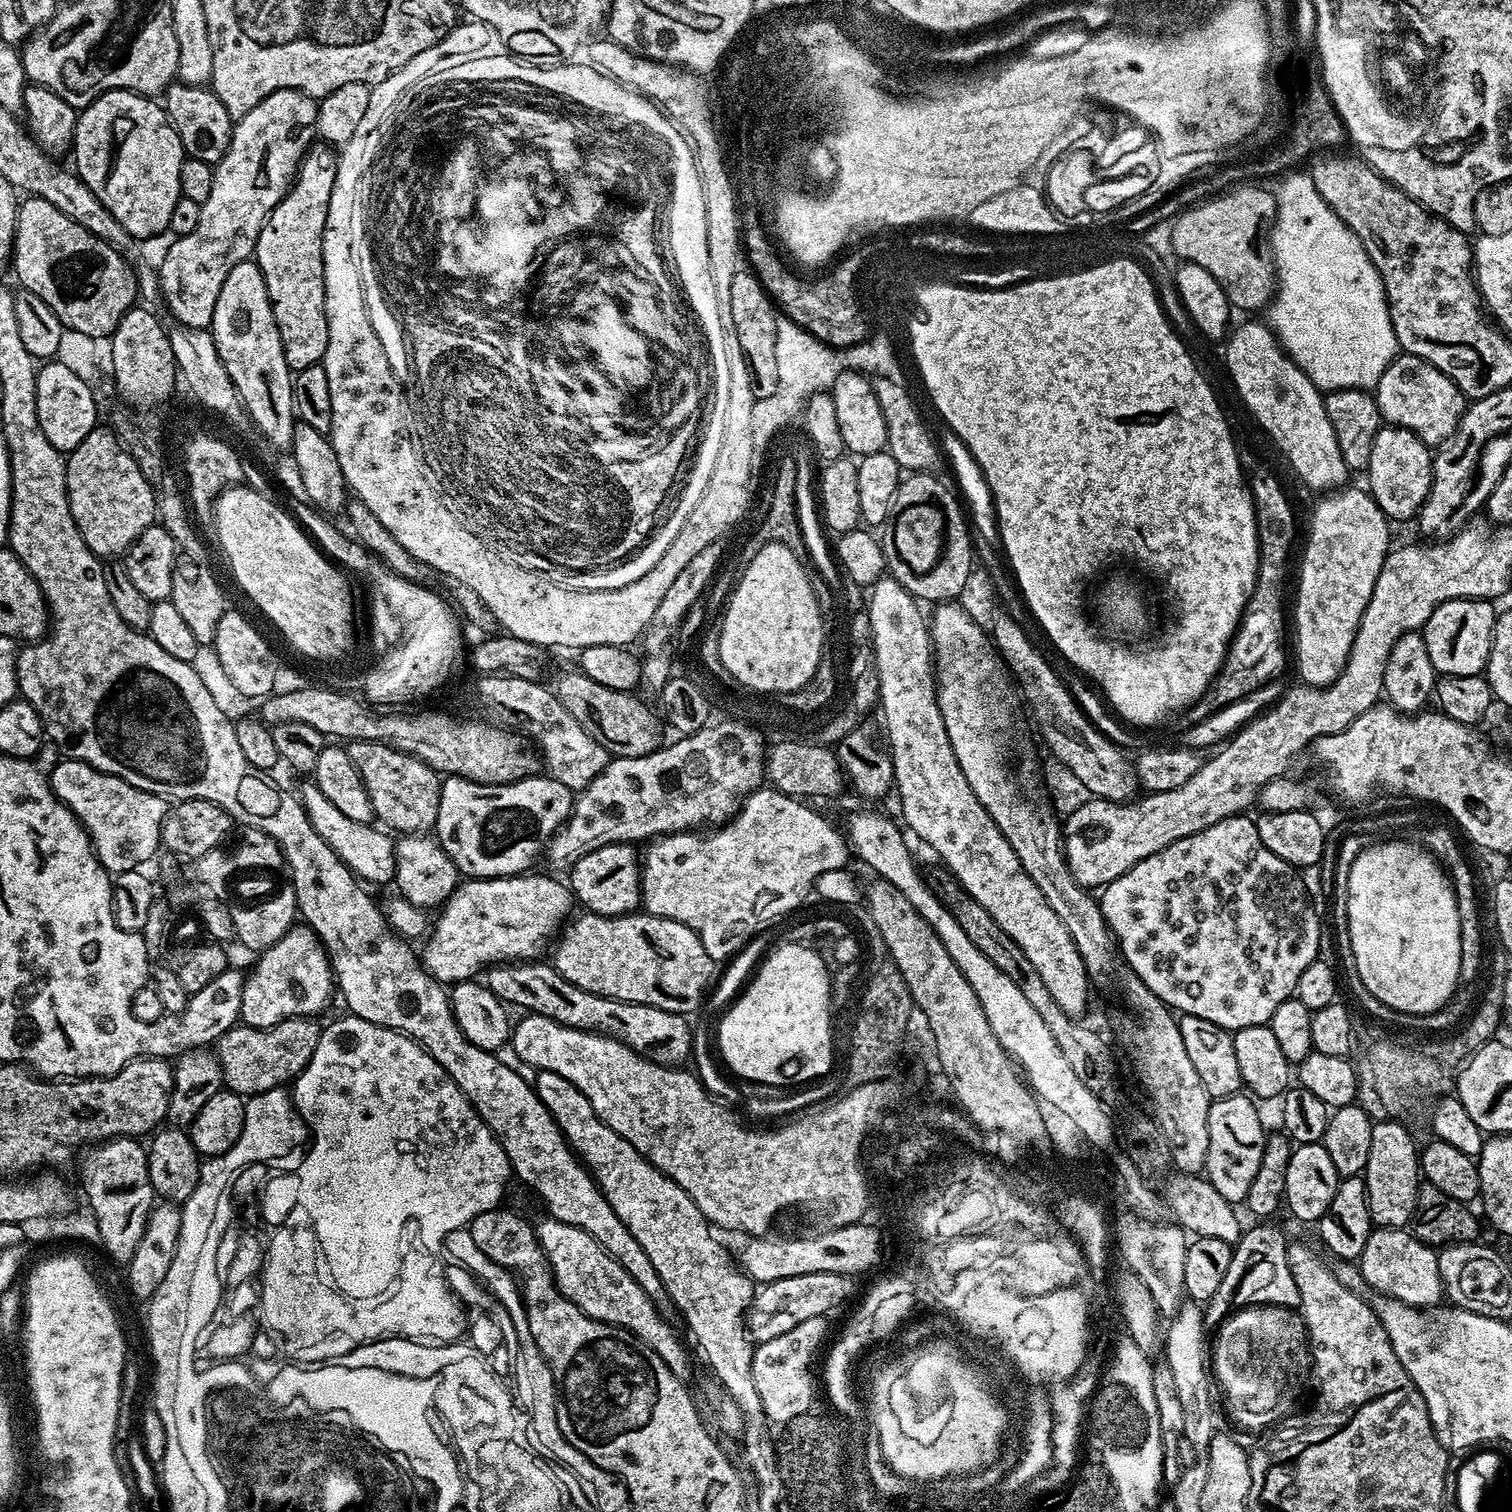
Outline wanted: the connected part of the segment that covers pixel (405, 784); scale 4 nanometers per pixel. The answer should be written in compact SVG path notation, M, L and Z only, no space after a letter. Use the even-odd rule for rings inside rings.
M354 740L347 749L368 792L375 819L381 825L396 834L424 834L435 829L442 780L434 770L418 758L378 741Z

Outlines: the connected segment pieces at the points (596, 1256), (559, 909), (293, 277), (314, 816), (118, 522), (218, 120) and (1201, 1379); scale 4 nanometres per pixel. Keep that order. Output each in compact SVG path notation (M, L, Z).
M544 1218L539 1225L535 1225L536 1238L544 1251L544 1258L552 1268L552 1279L556 1281L556 1288L578 1310L582 1310L590 1318L601 1320L607 1324L616 1324L634 1334L666 1366L674 1375L687 1377L688 1348L680 1341L680 1336L671 1328L669 1321L661 1314L654 1302L626 1274L626 1270L616 1259L586 1230L578 1230L578 1226L570 1226L566 1222L558 1222L551 1218Z
M521 874L519 876L493 876L491 880L482 880L479 878L468 878L463 882L457 884L452 892L452 897L443 904L439 909L438 915L435 917L434 923L430 928L430 935L427 937L428 945L422 951L422 963L428 973L430 973L436 980L445 986L451 986L461 980L471 980L477 974L475 972L483 973L486 966L493 964L502 964L505 962L532 962L537 959L536 956L544 948L544 939L547 936L555 937L561 931L562 925L569 919L572 904L574 905L574 897L570 891L569 885L564 884L563 879L557 878L555 875L547 874L548 876L532 876L533 874Z
M313 143L296 171L291 188L282 202L274 206L256 239L254 259L266 282L270 306L274 310L274 322L282 338L282 354L286 354L286 362L293 373L321 363L326 354L328 331L324 305L322 234L326 226L330 194L334 190L336 159L337 153L327 143Z
M314 782L301 786L298 799L300 805L308 811L310 822L322 838L322 842L326 842L326 846L330 846L330 850L338 854L340 861L355 874L357 880L368 886L391 885L395 881L396 845L393 837L383 827L354 822L354 818L346 818L346 814L342 814L342 810L338 810L334 802L327 800Z
M97 426L78 442L72 452L67 453L66 486L68 487L68 501L70 514L82 534L88 549L95 556L101 558L120 558L128 551L129 546L157 519L157 493L152 493L153 481L144 476L139 468L139 462L124 447L111 427Z
M173 82L163 93L162 107L168 114L168 123L178 134L185 153L194 159L215 166L226 154L234 127L234 118L222 106L215 92L208 86L190 86Z
M1189 1300L1181 1305L1177 1314L1171 1317L1167 1323L1162 1352L1166 1354L1164 1363L1170 1370L1170 1374L1174 1374L1174 1390L1178 1390L1178 1399L1182 1402L1182 1411L1186 1418L1184 1440L1187 1443L1192 1443L1200 1451L1200 1454L1204 1454L1207 1453L1212 1436L1218 1431L1218 1424L1212 1417L1212 1388L1214 1392L1214 1384L1210 1379L1204 1316L1200 1308L1199 1303Z

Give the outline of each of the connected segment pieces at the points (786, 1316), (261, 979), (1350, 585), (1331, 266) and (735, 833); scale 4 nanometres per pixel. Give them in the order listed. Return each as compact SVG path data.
M819 1272L818 1274L798 1274L794 1278L782 1278L763 1285L753 1295L752 1306L746 1313L746 1331L748 1339L761 1344L770 1338L778 1338L786 1326L806 1322L806 1318L823 1316L829 1310L836 1308L843 1300L852 1296L853 1277L842 1274Z
M307 926L291 928L278 942L264 949L257 960L243 984L240 1020L245 1027L264 1029L290 1017L319 1017L332 992L334 996L332 961L320 937Z
M1345 486L1316 504L1310 524L1315 529L1304 565L1300 591L1300 648L1294 660L1305 685L1327 688L1342 674L1362 614L1390 551L1390 521L1363 487Z
M1296 170L1285 175L1281 179L1285 180L1281 182L1280 189L1275 189L1274 192L1276 220L1272 223L1270 243L1272 245L1272 260L1276 264L1276 295L1272 297L1272 303L1266 309L1266 315L1268 315L1266 323L1272 329L1272 333L1276 335L1280 345L1284 347L1284 351L1288 353L1290 359L1307 374L1310 382L1314 382L1314 386L1320 389L1321 393L1327 394L1347 388L1375 389L1376 384L1382 378L1382 374L1392 365L1393 360L1398 355L1398 345L1390 318L1390 310L1388 309L1388 299L1384 293L1384 283L1370 258L1370 254L1366 254L1366 246L1362 246L1358 234L1354 234L1354 230L1350 230L1350 226L1346 226L1346 222L1342 222L1342 218L1338 218L1338 214L1334 214L1334 210L1330 208L1326 198L1322 198L1322 194L1318 194L1318 186L1314 186L1311 175L1307 171L1300 171L1304 170Z
M763 786L764 788L757 787L755 790L748 793L747 796L743 797L740 810L736 813L735 816L732 817L731 820L726 824L719 825L715 830L708 830L701 834L699 831L693 830L690 832L672 832L669 836L661 836L659 838L653 839L651 843L647 845L649 846L645 852L642 852L642 867L640 870L640 894L642 897L642 908L643 911L647 912L650 916L661 916L662 918L670 918L674 922L682 922L686 926L690 926L690 930L694 930L694 934L698 934L698 938L702 942L702 946L706 946L706 954L710 954L710 958L717 962L728 962L732 960L733 956L737 952L739 952L742 948L744 948L745 944L753 939L754 933L752 933L752 928L756 928L759 924L764 924L767 920L776 920L779 916L784 916L787 912L792 912L796 907L799 906L800 903L804 900L804 895L811 893L813 891L814 885L816 883L817 878L824 874L828 870L838 870L839 868L844 868L848 863L848 856L850 857L850 847L847 839L843 835L839 834L832 829L832 824L827 820L824 816L819 816L818 813L815 812L814 809L811 808L811 803L805 802L803 799L787 796L784 792L777 792L775 788L771 786Z

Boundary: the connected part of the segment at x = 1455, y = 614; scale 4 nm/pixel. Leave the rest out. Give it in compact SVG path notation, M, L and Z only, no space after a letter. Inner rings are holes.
M1451 600L1450 602L1442 602L1434 610L1434 614L1430 614L1430 618L1425 622L1422 635L1426 642L1426 650L1430 653L1430 662L1434 662L1437 673L1440 676L1479 676L1488 667L1488 656L1492 653L1492 632L1496 628L1497 609L1492 609L1493 605L1486 600Z

